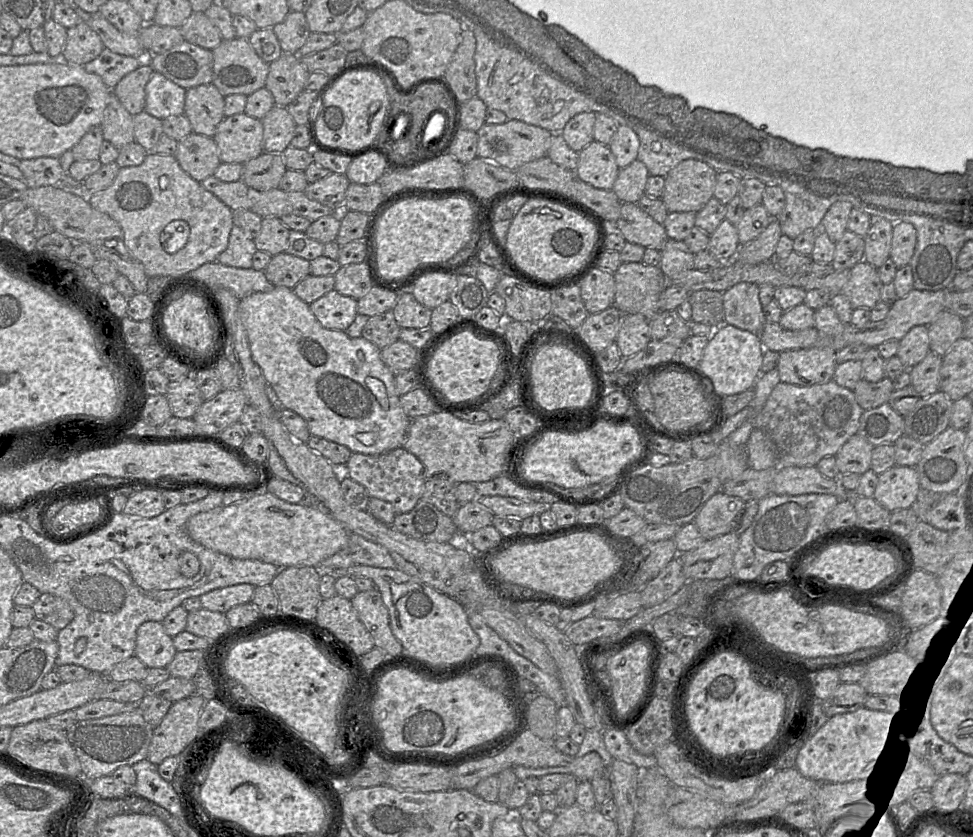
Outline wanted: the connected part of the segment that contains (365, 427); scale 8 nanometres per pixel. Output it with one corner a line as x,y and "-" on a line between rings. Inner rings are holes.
275,286
269,292
256,292
241,298
239,315
248,334
252,358
260,367
267,384
274,389
281,402
281,407
292,410
305,419
311,435
344,445
352,453
366,455
379,455
404,446
412,419
404,412
400,404
400,396
396,392
395,374
385,364
381,357
381,350
374,343
363,337
351,338
345,331
323,327
311,311
310,305
300,299
293,289
284,286

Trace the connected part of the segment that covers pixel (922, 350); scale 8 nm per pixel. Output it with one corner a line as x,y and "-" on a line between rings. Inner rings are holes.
914,326
898,342
896,356
910,369
919,364
930,351
928,326

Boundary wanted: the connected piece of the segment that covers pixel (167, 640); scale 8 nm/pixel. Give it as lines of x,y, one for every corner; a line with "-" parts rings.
146,621
136,631
134,655
147,668
166,667
177,650
162,622

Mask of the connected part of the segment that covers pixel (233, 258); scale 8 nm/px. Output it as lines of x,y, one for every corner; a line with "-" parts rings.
235,225
232,227
227,248
218,256
217,261
232,267
252,268
253,256
258,251
254,239

